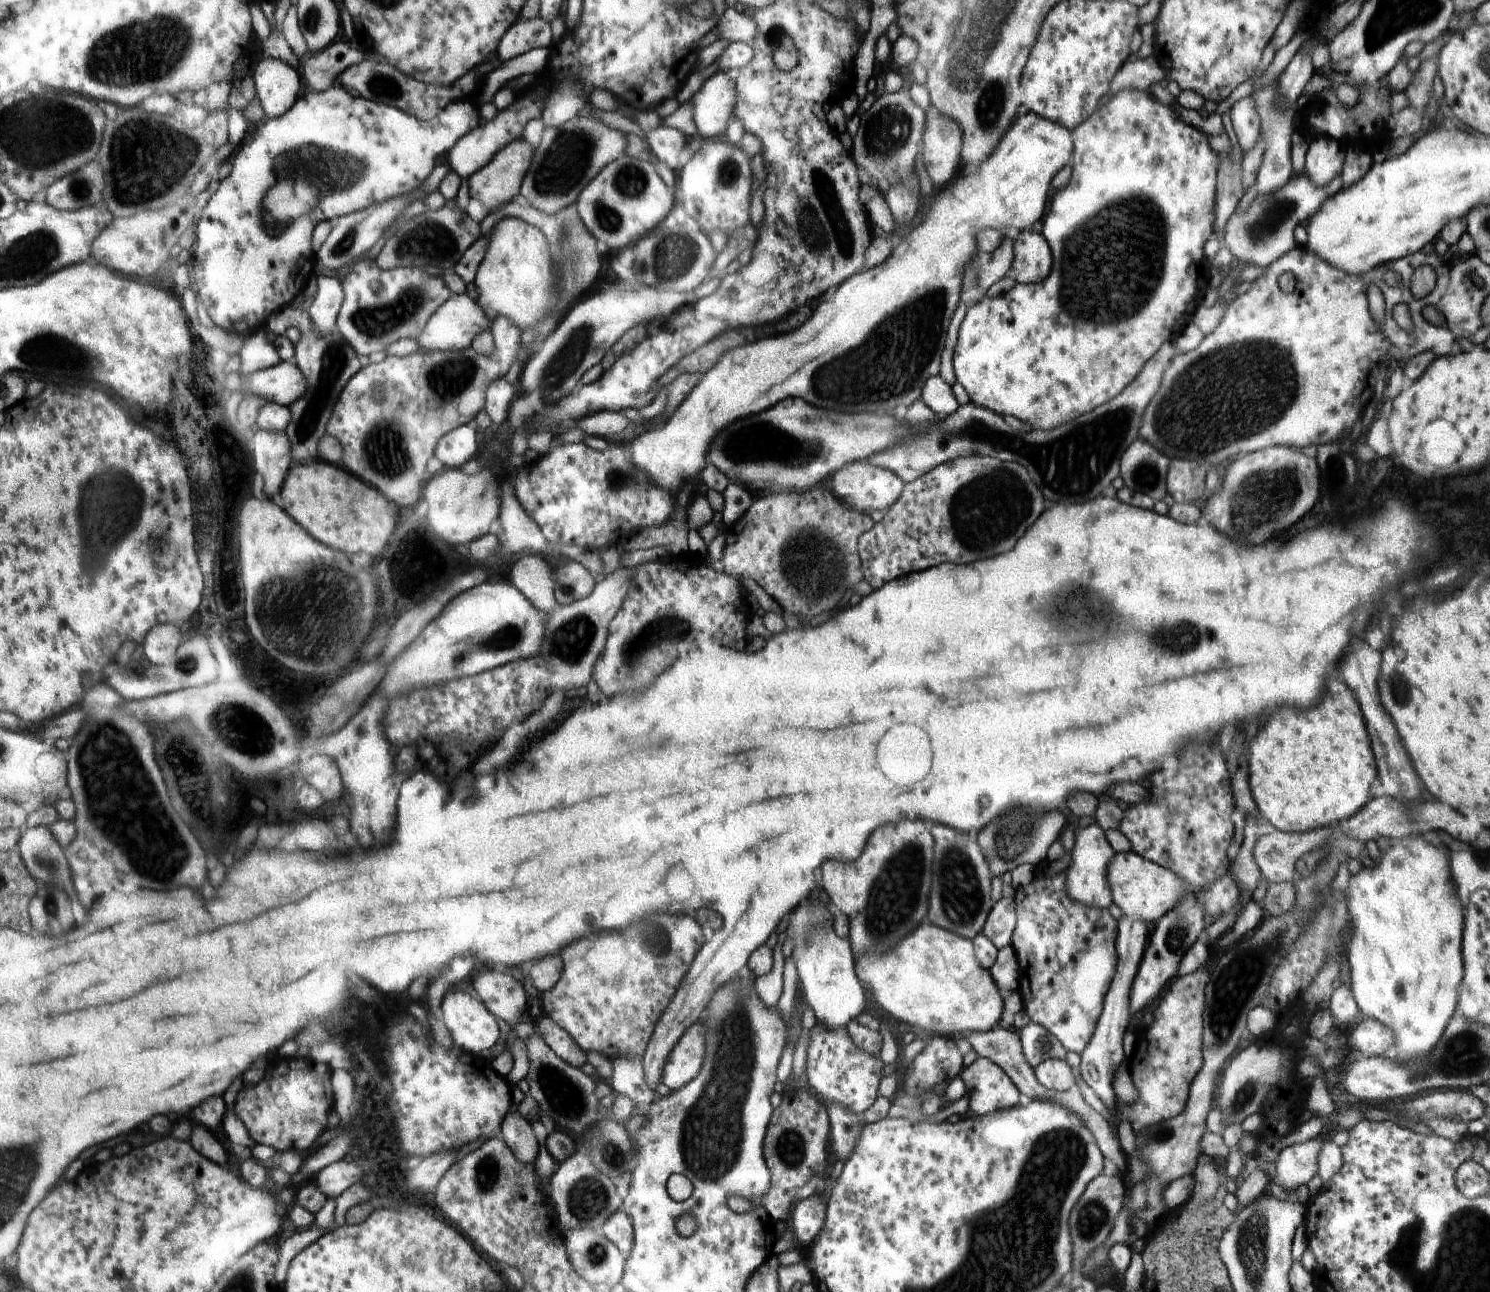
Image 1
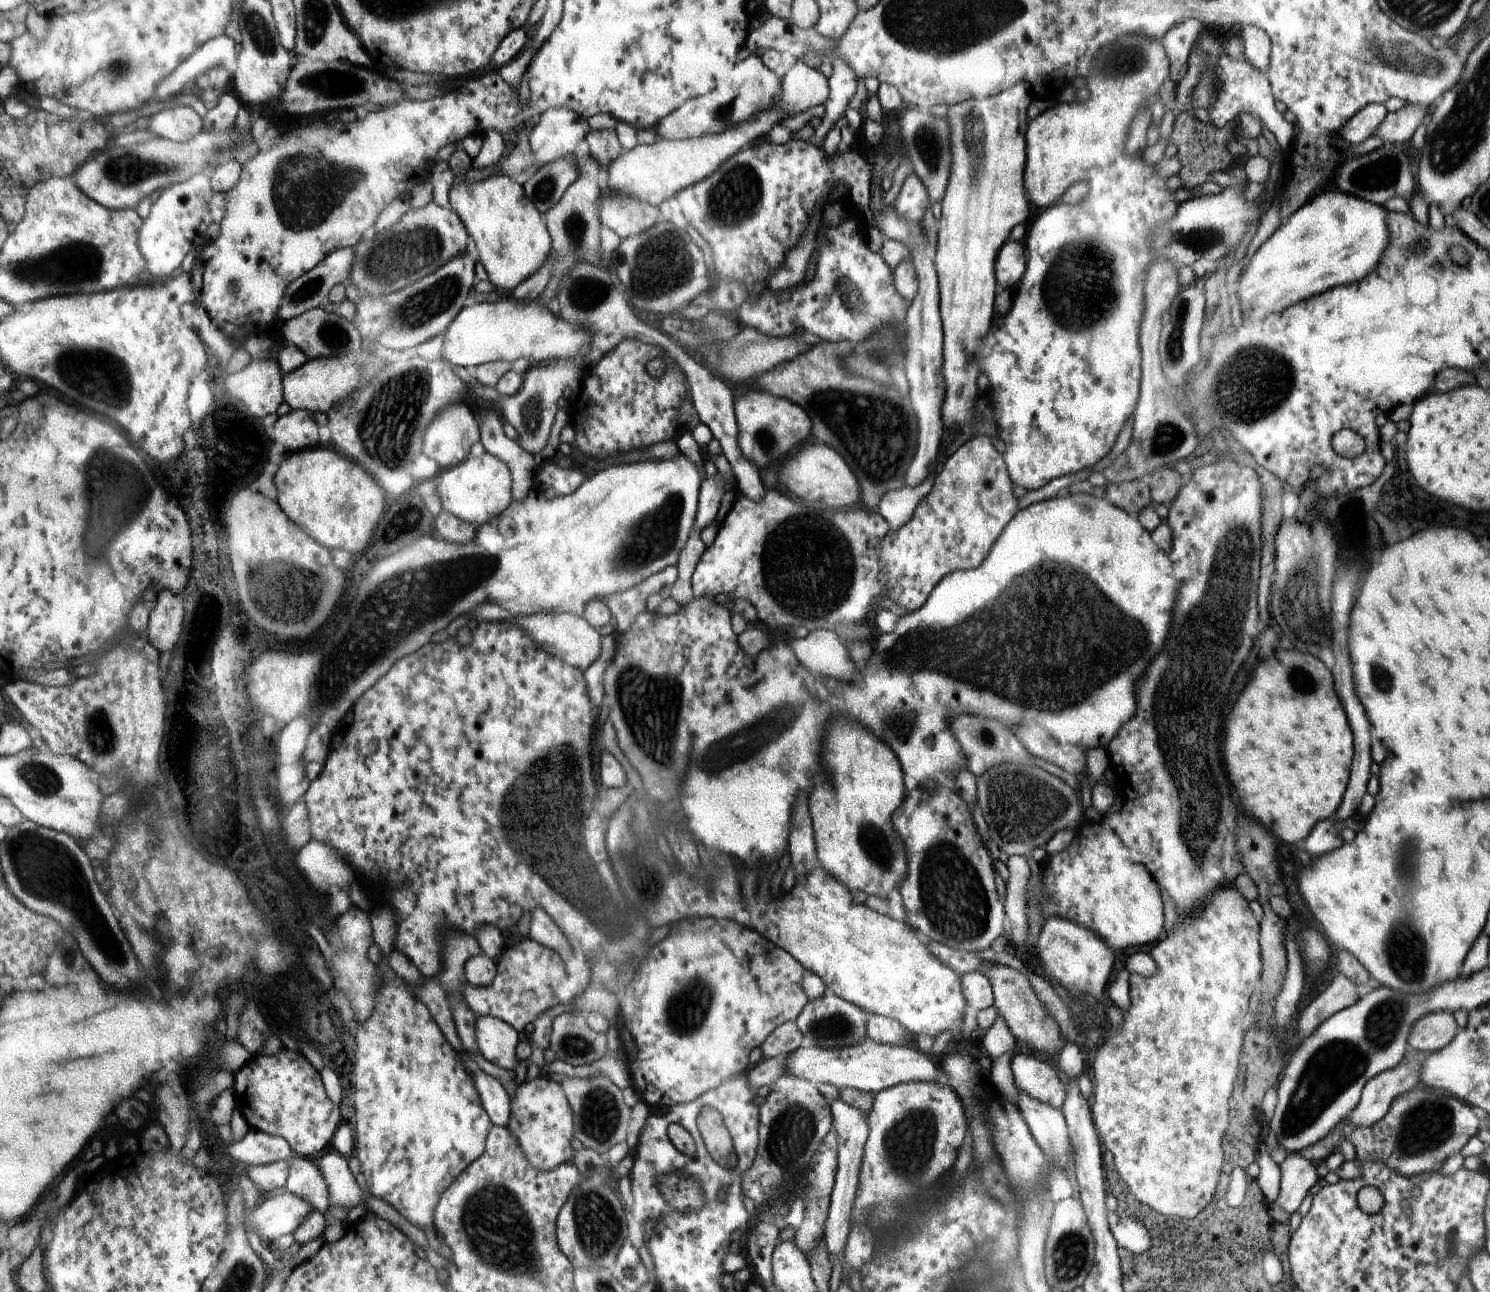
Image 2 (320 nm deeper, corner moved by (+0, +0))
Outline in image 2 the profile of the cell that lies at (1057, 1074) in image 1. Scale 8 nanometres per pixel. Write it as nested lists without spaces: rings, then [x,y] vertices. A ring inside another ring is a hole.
[[[1024,1049],[1012,1057],[1011,1069],[1019,1090],[1056,1109],[1063,1108],[1066,1086],[1056,1078],[1054,1070],[1044,1064],[1044,1059]]]

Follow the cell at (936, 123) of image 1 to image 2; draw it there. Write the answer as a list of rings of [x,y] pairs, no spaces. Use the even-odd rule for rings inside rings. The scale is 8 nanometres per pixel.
[[[911,173],[905,179],[893,206],[902,219],[918,223],[922,221],[929,202],[927,187],[916,174]]]

